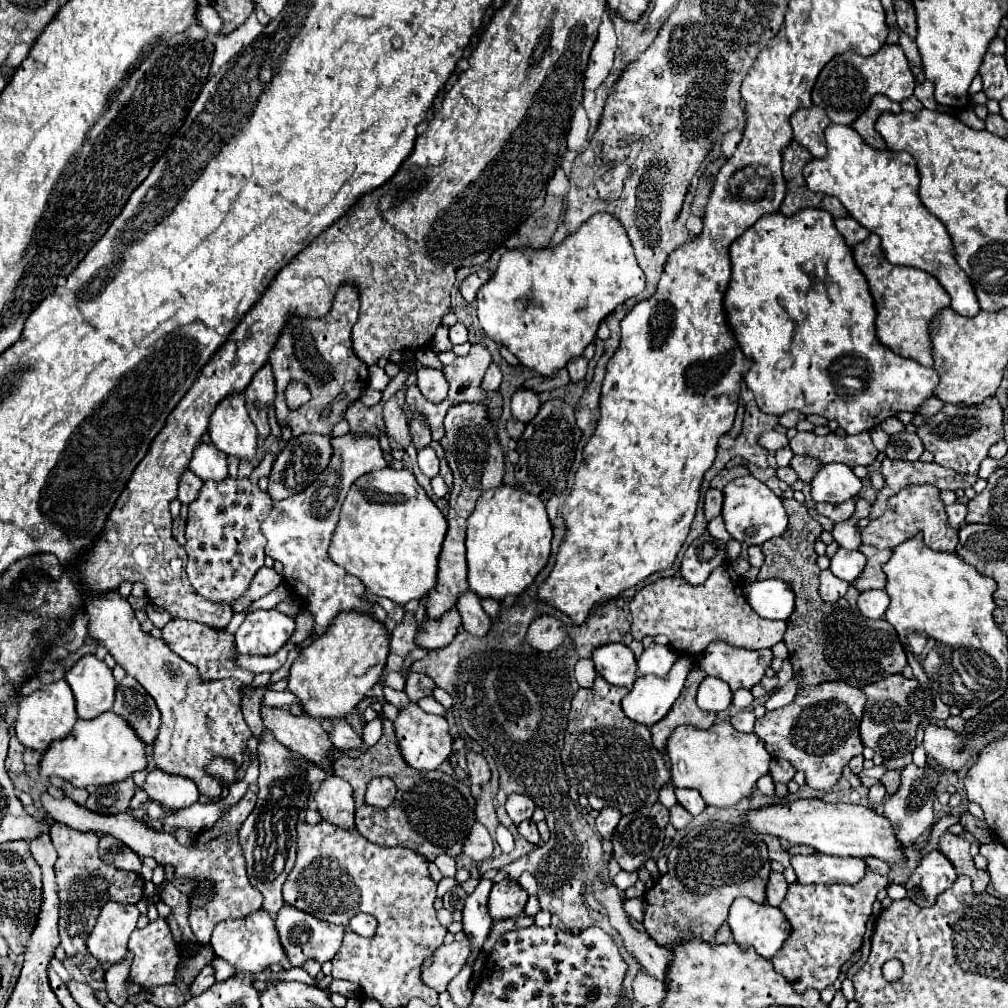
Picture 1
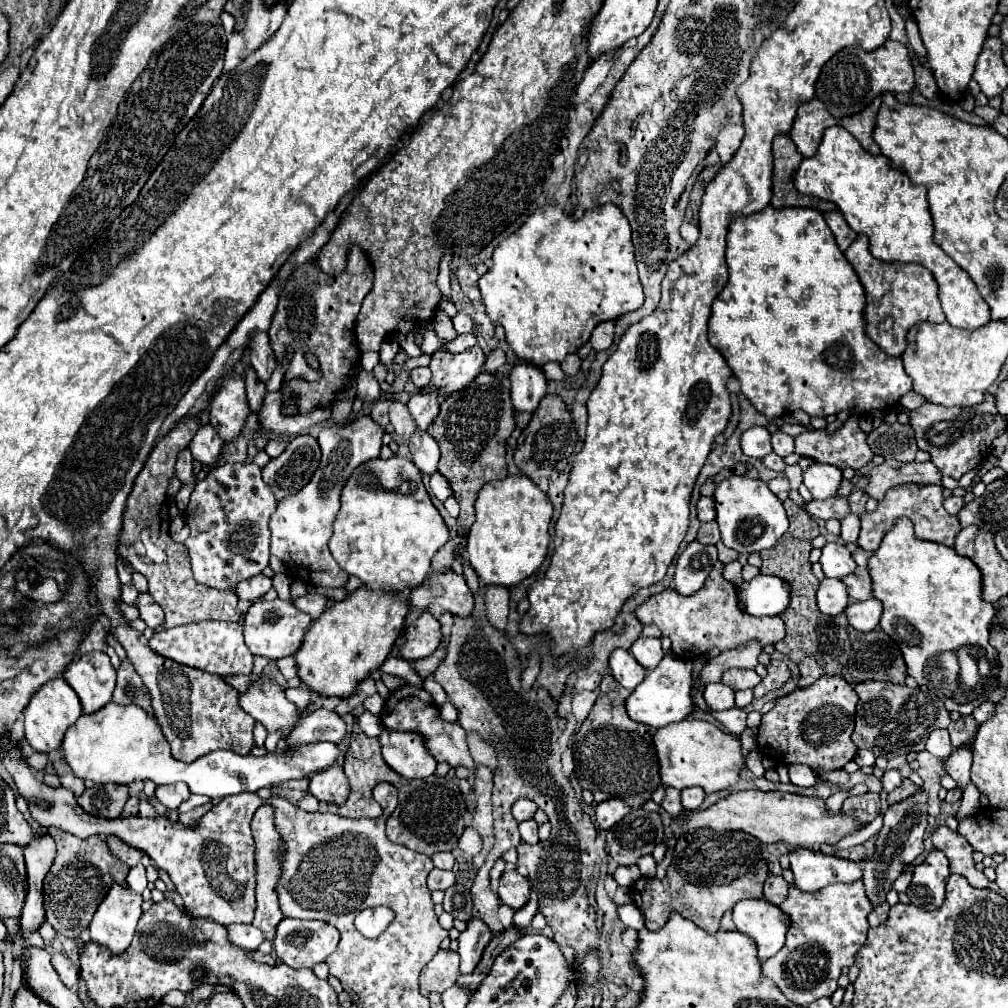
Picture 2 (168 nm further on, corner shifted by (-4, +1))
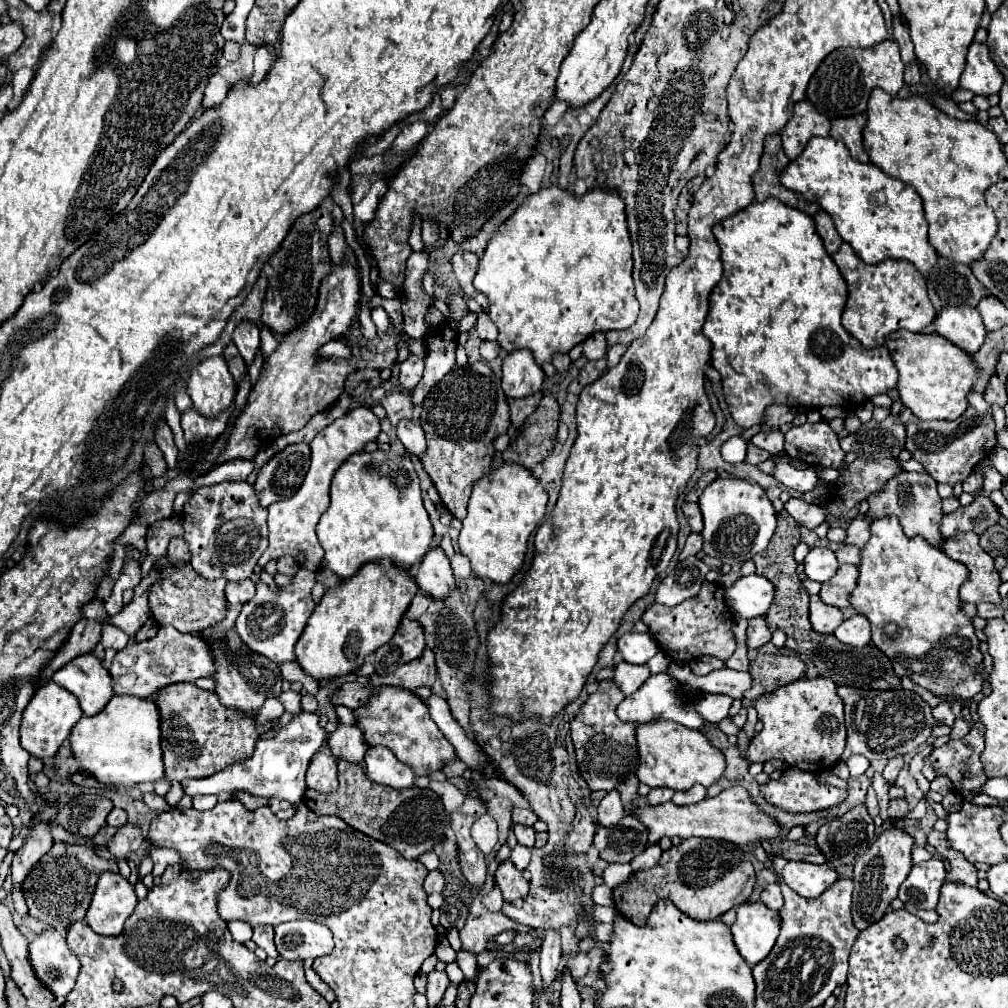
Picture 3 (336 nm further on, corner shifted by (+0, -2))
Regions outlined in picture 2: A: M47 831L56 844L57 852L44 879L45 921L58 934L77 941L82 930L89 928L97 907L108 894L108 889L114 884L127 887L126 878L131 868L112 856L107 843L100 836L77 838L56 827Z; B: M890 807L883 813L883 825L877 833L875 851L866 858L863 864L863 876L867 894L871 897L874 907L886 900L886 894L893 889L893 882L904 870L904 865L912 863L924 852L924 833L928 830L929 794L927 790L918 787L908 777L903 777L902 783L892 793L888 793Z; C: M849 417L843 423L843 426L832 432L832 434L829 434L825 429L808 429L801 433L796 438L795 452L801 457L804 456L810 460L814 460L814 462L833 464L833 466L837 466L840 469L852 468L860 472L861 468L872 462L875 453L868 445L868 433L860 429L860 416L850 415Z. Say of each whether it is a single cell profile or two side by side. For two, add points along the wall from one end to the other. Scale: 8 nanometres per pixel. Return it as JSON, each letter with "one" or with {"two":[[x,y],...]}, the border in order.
{"A":"one","B":{"two":[[919,789],[904,798],[890,805]]},"C":"one"}

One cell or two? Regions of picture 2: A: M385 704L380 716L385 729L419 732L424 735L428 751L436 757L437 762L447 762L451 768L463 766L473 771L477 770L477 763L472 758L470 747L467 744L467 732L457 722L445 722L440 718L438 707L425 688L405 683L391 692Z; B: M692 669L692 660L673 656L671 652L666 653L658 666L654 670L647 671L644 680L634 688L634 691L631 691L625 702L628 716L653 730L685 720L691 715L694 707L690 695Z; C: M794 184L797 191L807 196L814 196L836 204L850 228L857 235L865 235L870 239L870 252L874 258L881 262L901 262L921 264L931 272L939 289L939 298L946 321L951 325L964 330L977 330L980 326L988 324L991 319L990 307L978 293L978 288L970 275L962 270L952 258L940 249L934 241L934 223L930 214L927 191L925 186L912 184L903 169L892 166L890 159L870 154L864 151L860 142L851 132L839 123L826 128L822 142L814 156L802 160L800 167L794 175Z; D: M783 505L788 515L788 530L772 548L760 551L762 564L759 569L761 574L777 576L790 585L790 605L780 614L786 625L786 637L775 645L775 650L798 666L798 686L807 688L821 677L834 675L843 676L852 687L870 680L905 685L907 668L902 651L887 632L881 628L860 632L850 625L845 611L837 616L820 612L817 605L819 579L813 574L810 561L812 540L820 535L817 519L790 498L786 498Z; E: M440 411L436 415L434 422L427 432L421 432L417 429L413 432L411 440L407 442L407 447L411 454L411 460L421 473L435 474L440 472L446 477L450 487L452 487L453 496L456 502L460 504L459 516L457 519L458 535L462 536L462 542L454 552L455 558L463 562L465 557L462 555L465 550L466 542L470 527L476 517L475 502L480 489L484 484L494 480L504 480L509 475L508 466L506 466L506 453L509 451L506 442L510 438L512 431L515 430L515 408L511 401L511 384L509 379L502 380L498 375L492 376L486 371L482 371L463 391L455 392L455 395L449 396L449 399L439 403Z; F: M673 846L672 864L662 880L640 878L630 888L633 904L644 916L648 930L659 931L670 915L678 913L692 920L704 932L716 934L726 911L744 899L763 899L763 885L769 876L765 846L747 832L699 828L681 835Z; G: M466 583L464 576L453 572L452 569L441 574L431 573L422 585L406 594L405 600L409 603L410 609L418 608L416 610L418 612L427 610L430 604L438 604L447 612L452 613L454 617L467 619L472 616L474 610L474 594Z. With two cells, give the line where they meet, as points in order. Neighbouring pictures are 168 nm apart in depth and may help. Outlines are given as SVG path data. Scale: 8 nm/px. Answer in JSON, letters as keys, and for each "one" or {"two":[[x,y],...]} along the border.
{"A":"one","B":"one","C":"one","D":"one","E":{"two":[[427,432],[433,437],[439,447],[438,470]]},"F":"one","G":"one"}

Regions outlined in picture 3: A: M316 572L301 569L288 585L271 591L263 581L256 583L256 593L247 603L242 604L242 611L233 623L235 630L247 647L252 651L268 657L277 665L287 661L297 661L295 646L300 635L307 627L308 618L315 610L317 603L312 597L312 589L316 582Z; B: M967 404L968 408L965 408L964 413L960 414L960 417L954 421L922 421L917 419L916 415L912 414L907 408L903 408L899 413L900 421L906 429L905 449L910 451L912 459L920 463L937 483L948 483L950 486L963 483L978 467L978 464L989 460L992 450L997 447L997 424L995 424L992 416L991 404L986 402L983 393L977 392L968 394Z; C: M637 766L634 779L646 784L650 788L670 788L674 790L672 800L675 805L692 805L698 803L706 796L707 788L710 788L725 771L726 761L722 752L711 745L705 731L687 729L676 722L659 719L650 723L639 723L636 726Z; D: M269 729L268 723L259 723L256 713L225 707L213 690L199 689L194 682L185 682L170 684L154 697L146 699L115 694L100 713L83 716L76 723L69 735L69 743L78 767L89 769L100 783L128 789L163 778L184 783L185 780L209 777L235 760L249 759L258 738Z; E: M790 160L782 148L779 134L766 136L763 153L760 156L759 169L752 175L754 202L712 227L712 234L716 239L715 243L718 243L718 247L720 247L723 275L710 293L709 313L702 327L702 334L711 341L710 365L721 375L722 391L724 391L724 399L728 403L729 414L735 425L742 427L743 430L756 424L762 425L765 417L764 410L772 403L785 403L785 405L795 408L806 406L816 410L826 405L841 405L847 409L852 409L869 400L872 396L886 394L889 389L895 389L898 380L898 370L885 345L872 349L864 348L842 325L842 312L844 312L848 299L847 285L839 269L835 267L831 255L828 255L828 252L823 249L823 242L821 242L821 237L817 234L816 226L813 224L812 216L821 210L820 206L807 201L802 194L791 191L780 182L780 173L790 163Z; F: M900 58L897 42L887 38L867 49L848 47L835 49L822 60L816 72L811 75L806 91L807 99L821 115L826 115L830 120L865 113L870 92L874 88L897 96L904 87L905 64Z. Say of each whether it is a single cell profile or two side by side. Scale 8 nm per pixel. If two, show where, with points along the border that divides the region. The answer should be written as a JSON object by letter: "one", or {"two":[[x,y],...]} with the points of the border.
{"A":"one","B":"one","C":{"two":[[707,787],[696,783],[686,790],[674,792]]},"D":{"two":[[154,697],[160,718],[160,747],[165,777]]},"E":{"two":[[755,200],[760,201],[771,196],[811,216]]},"F":"one"}

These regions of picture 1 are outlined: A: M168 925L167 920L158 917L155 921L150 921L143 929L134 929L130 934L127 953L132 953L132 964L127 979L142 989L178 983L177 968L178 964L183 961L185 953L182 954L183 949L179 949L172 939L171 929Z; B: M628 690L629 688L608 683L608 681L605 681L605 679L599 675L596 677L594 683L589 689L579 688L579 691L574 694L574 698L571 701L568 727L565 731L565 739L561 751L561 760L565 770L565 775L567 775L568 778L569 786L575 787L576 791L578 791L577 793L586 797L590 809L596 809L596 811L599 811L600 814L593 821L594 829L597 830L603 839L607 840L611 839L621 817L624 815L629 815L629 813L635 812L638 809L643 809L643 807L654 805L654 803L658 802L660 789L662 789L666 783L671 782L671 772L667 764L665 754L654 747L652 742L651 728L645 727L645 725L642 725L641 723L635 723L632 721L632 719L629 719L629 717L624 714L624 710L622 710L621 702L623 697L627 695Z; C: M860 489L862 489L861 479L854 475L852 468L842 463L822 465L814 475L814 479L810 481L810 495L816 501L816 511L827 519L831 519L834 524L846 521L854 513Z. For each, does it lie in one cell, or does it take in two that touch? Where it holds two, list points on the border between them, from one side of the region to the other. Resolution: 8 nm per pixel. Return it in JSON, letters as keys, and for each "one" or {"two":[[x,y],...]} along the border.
{"A":"one","B":{"two":[[599,811],[604,806],[613,806],[622,816]]},"C":{"two":[[856,498],[848,498],[835,504],[823,501],[815,503]]}}

